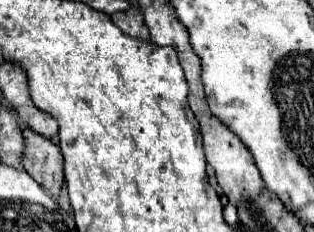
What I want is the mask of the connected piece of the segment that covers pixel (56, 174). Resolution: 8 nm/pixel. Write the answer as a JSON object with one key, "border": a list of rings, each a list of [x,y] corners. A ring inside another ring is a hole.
{"border":[[[24,129],[22,135],[26,141],[22,155],[24,169],[46,189],[54,201],[58,201],[58,193],[64,183],[64,161],[58,145],[46,137],[30,133],[30,129]]]}

